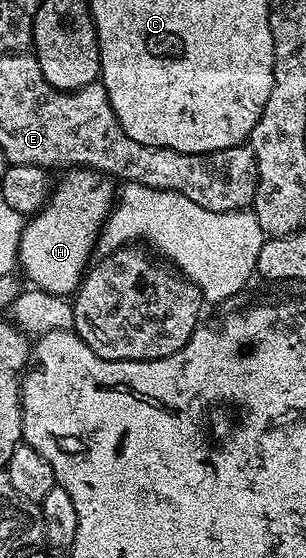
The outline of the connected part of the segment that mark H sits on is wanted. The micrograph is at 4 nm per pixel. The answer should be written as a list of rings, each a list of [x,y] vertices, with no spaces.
[[[72,167],[60,175],[43,208],[24,222],[17,263],[38,290],[67,297],[78,288],[92,262],[91,250],[96,250],[99,233],[115,205],[117,187],[110,175],[88,167]]]

